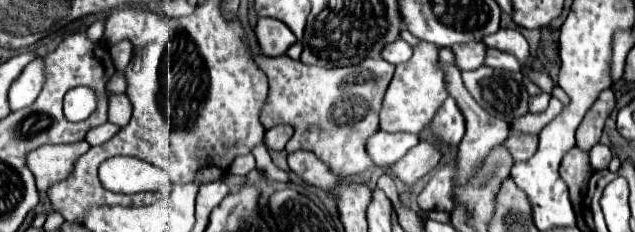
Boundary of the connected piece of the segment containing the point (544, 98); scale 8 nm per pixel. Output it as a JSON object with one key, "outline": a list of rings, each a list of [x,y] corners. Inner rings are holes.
{"outline":[[[539,93],[535,97],[529,97],[529,113],[539,113],[539,111],[547,109],[547,103],[549,103],[547,93]]]}

